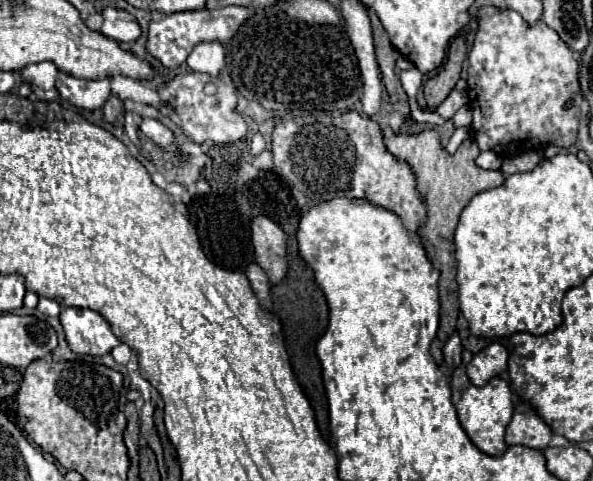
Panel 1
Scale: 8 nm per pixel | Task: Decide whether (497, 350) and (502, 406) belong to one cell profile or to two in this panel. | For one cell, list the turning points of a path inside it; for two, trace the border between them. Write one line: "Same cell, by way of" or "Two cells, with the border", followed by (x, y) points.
Two cells, with the border (465, 365), (468, 378), (474, 386), (485, 386), (492, 378), (495, 378), (496, 376), (500, 377)

